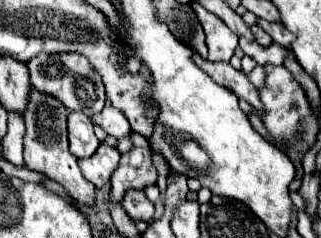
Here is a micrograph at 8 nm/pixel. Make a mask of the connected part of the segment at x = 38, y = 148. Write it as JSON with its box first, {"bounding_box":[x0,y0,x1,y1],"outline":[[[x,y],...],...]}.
{"bounding_box":[25,90,95,204],"outline":[[[31,90],[29,106],[25,110],[25,166],[33,172],[43,174],[49,180],[59,182],[67,196],[75,204],[93,204],[95,202],[95,186],[87,182],[77,166],[77,158],[69,154],[67,144],[67,114],[69,110],[55,98],[47,98],[45,94],[39,94],[37,90]]]}

